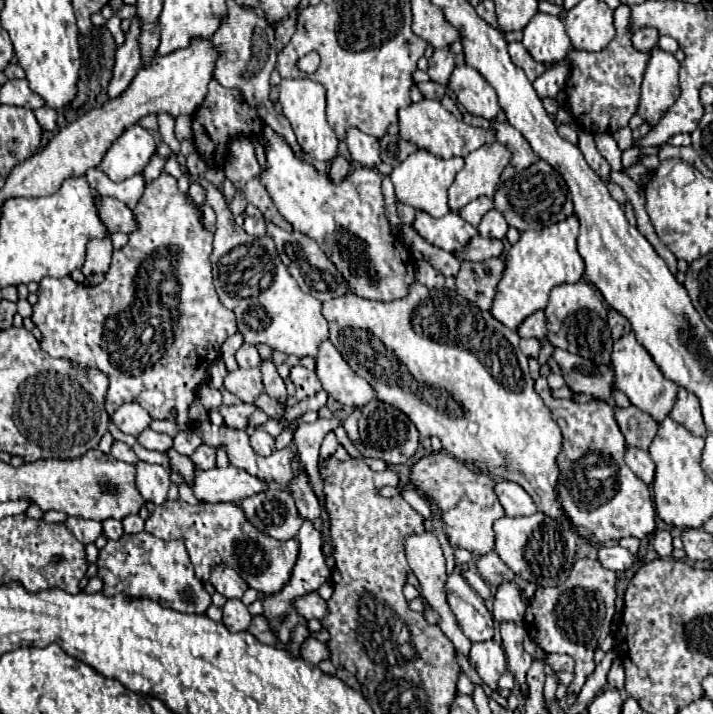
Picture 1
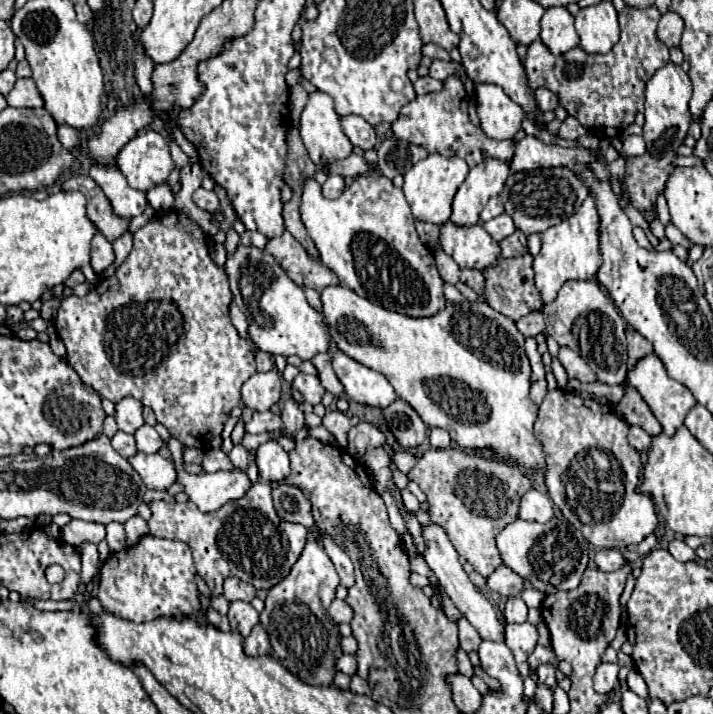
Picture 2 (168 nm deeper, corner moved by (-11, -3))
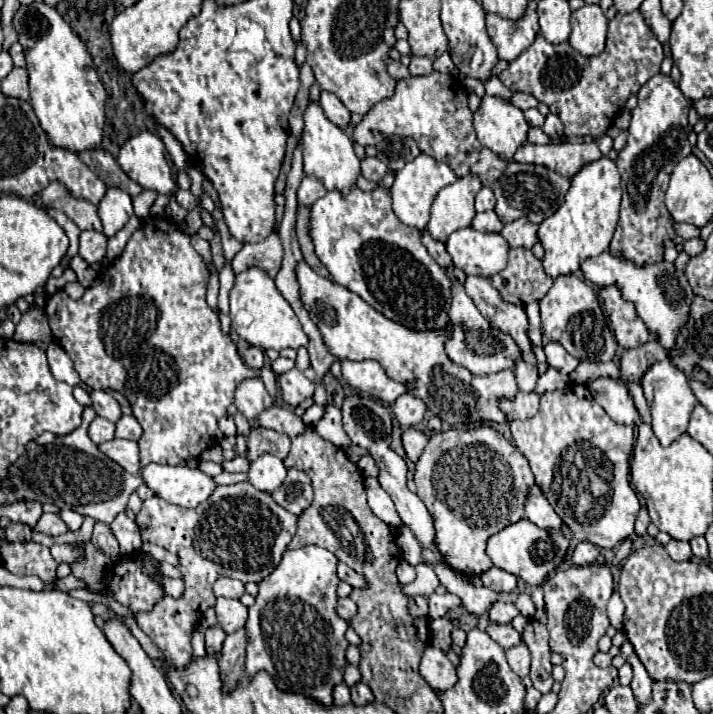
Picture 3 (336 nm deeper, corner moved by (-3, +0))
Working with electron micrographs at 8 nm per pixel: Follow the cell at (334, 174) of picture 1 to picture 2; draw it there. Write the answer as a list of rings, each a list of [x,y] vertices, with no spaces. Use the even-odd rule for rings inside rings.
[[[328,176],[328,180],[322,186],[322,192],[326,198],[338,198],[344,192],[344,180],[340,176]]]

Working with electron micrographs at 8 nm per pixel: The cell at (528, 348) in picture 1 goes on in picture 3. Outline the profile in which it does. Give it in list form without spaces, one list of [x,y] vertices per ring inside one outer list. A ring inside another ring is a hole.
[[[520,357],[516,361],[516,381],[518,381],[518,389],[524,393],[534,391],[534,387],[536,387],[538,373],[534,371],[534,367],[524,357]]]

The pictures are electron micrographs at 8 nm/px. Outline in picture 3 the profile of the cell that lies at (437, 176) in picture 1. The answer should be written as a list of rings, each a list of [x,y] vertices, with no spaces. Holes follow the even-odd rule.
[[[420,153],[414,161],[406,163],[404,169],[400,169],[396,173],[396,179],[394,179],[394,185],[390,187],[390,193],[392,193],[392,207],[394,207],[394,213],[396,217],[406,223],[406,225],[412,225],[416,229],[424,229],[430,221],[430,207],[438,195],[438,191],[450,183],[454,183],[458,177],[454,175],[454,171],[446,165],[446,163],[438,163],[434,161],[430,155],[424,155]]]

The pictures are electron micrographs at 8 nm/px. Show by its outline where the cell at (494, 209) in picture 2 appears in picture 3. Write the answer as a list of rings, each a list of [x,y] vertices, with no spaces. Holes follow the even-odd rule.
[[[482,187],[480,193],[476,195],[476,211],[488,211],[488,209],[494,209],[496,205],[496,199],[494,199],[494,193],[490,187]]]

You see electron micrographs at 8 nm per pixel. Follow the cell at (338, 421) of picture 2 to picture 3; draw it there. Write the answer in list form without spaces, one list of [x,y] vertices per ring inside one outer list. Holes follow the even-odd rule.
[[[312,405],[306,409],[304,415],[302,415],[302,421],[308,425],[308,427],[314,427],[326,413],[326,407],[318,407],[318,405]]]

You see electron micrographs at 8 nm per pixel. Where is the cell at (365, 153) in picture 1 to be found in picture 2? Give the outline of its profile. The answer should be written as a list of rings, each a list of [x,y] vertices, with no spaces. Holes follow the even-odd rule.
[[[348,114],[348,116],[342,116],[340,120],[342,120],[344,134],[348,136],[348,140],[354,146],[360,146],[362,150],[374,148],[374,144],[376,144],[376,132],[374,132],[374,128],[364,118],[360,118],[356,114]]]

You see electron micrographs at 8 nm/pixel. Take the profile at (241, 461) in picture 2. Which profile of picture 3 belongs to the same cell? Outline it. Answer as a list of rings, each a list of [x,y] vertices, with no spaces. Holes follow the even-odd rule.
[[[252,431],[248,449],[246,449],[246,459],[252,461],[266,451],[284,459],[290,451],[290,437],[284,433],[278,433],[278,431]]]

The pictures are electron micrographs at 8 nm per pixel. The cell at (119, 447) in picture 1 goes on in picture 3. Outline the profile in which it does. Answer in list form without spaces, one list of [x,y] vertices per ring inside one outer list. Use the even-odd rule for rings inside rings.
[[[96,417],[88,429],[90,433],[90,439],[96,443],[96,445],[102,445],[106,441],[112,441],[114,435],[116,435],[116,425],[110,423],[108,419],[104,417]]]

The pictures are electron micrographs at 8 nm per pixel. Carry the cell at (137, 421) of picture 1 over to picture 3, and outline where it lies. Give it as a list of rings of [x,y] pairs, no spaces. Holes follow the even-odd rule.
[[[92,391],[92,407],[96,409],[96,413],[112,423],[116,423],[122,417],[122,407],[118,405],[118,401],[106,393],[106,391]]]

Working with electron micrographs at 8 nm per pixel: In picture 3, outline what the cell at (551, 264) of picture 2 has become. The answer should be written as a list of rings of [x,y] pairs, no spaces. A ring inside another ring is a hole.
[[[602,157],[588,167],[582,167],[580,173],[572,177],[572,185],[562,207],[548,219],[540,223],[538,239],[544,247],[542,265],[546,275],[552,279],[560,275],[578,273],[580,265],[590,259],[598,257],[602,251],[608,249],[612,241],[614,227],[618,223],[618,209],[620,209],[620,175],[616,171],[614,161]]]

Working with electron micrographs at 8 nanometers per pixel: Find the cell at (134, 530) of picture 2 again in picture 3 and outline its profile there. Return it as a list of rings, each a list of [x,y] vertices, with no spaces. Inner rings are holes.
[[[120,513],[112,523],[110,523],[110,529],[112,533],[116,535],[118,543],[120,543],[120,555],[134,555],[140,551],[140,531],[138,531],[138,525],[128,519],[126,513]]]

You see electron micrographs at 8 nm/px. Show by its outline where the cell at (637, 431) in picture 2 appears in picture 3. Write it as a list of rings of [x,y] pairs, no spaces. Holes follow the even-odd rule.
[[[596,379],[590,387],[594,399],[604,407],[604,411],[610,415],[612,421],[620,423],[620,425],[640,425],[642,419],[626,391],[626,387],[622,385],[622,381],[616,379]]]

